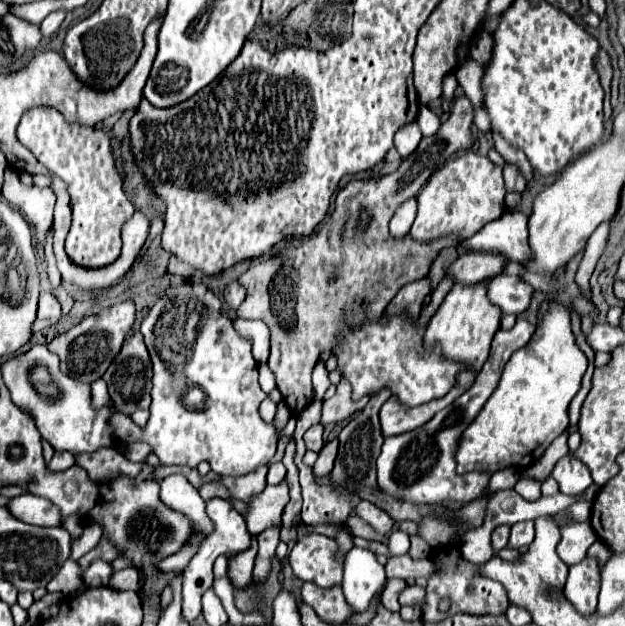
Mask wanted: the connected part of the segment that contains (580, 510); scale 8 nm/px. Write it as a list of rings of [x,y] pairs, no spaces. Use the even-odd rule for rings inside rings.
[[[580,501],[580,503],[570,505],[564,513],[558,513],[554,519],[556,519],[556,523],[560,523],[560,521],[562,521],[562,515],[570,515],[572,519],[588,521],[588,519],[590,519],[590,507],[592,507],[592,503],[588,503],[588,501]]]

